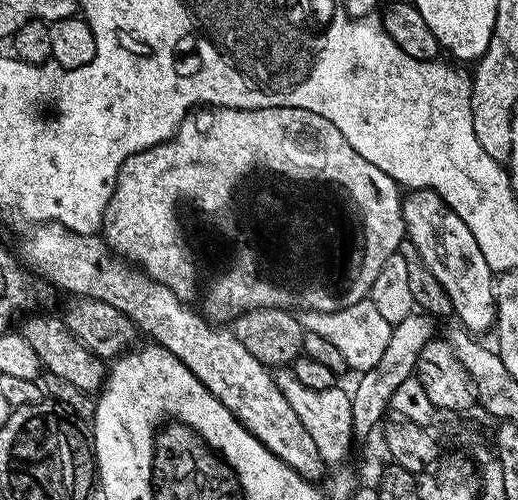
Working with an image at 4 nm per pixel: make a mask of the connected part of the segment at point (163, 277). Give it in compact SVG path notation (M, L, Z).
M202 106L191 111L165 144L157 144L148 150L132 154L122 163L122 169L118 172L118 180L114 184L114 193L108 202L106 213L102 216L106 243L117 255L125 258L131 265L137 266L146 275L151 276L157 284L168 286L174 292L182 292L182 299L184 299L186 292L190 292L190 288L194 288L194 272L190 272L190 260L186 260L186 248L182 248L182 240L178 240L178 228L174 228L174 200L178 200L178 196L198 196L198 200L202 200L202 208L222 208L222 204L226 204L226 196L230 196L230 188L234 188L234 180L238 180L238 176L242 176L242 172L246 172L246 168L254 168L254 164L270 164L270 168L278 168L278 172L294 172L294 176L326 176L326 180L342 180L342 184L346 184L346 188L350 188L350 192L354 192L354 200L358 200L358 204L362 204L362 212L366 212L366 228L370 228L370 248L366 248L366 268L362 268L362 276L358 276L358 284L354 284L354 296L346 296L346 300L342 300L342 305L347 308L356 302L367 299L372 290L372 282L376 282L376 277L380 275L380 268L384 266L384 262L388 262L388 258L396 255L402 241L407 239L406 223L402 217L403 193L400 191L400 185L391 176L384 174L384 170L376 170L372 166L372 162L368 162L368 158L360 158L360 154L356 154L356 150L352 150L352 146L348 144L348 138L344 138L344 134L340 134L340 130L336 130L336 126L332 122L328 122L328 118L320 118L320 114L312 114L312 110L300 110L288 106L276 106L275 108Z

